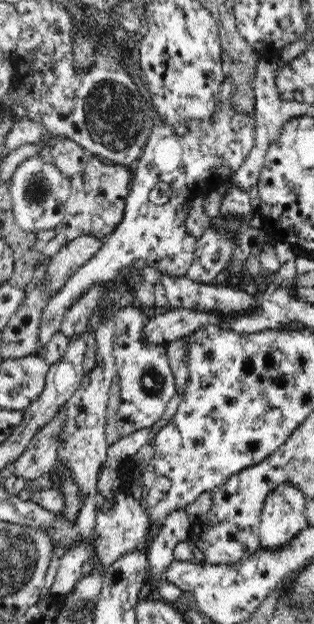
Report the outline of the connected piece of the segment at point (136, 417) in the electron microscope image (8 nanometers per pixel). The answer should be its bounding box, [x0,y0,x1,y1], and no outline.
[114,304,177,438]

